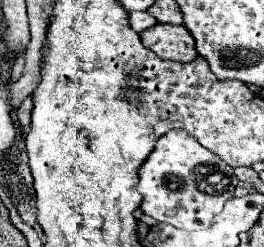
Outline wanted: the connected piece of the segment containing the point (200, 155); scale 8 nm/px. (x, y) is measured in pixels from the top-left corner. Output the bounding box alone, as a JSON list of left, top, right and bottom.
[137,130,237,230]

